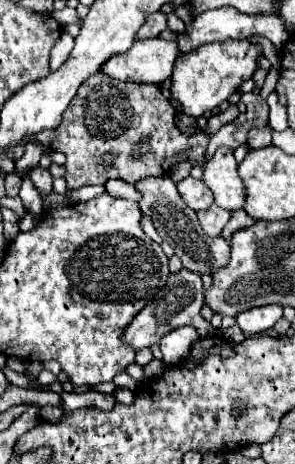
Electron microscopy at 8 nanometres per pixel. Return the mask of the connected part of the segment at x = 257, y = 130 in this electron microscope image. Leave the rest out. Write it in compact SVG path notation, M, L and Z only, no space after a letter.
M266 125L266 127L254 127L250 133L248 133L248 145L250 149L260 149L260 147L268 147L272 145L272 127Z

